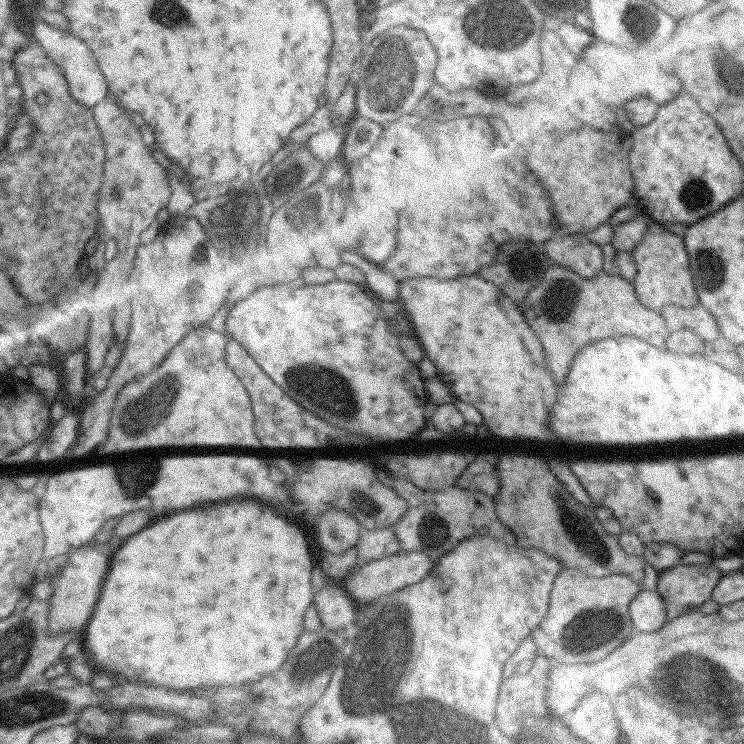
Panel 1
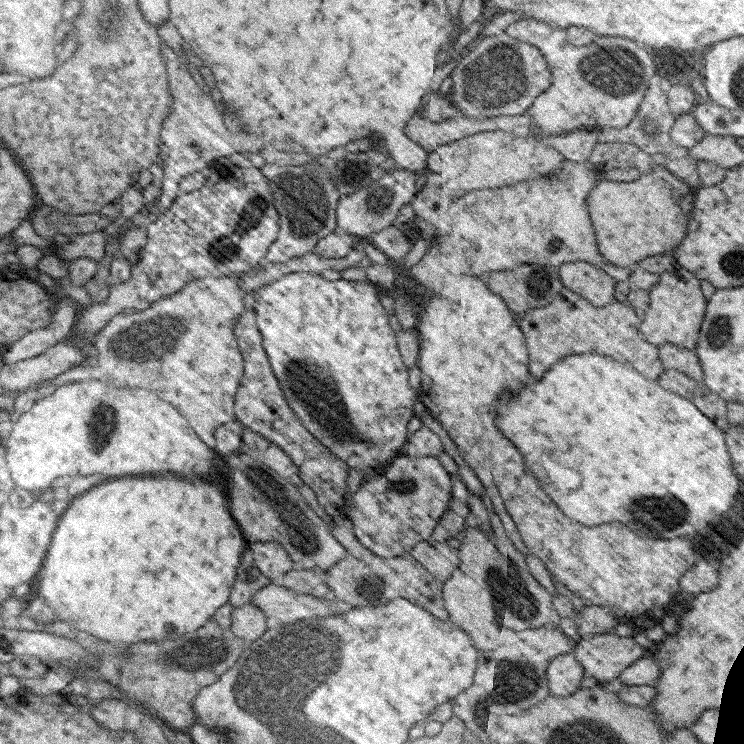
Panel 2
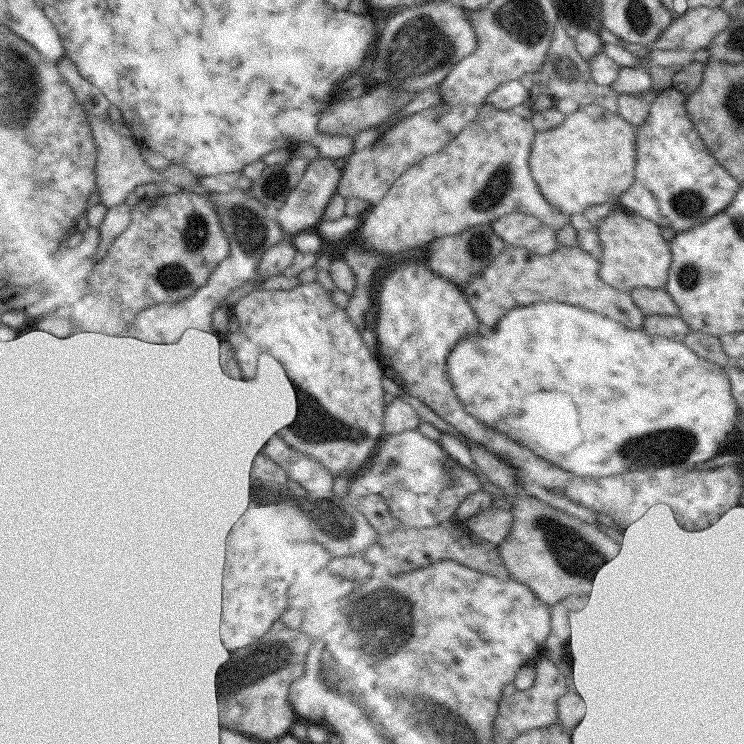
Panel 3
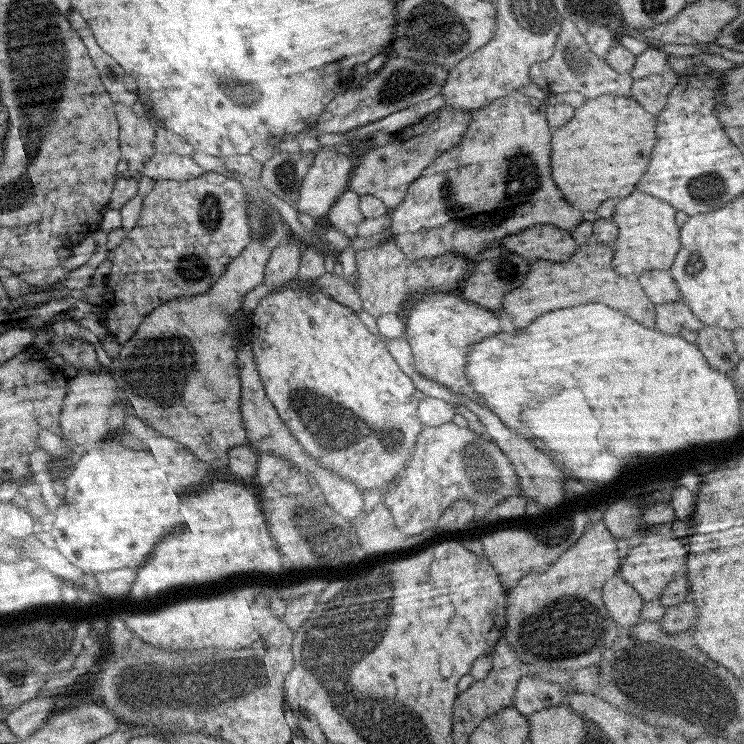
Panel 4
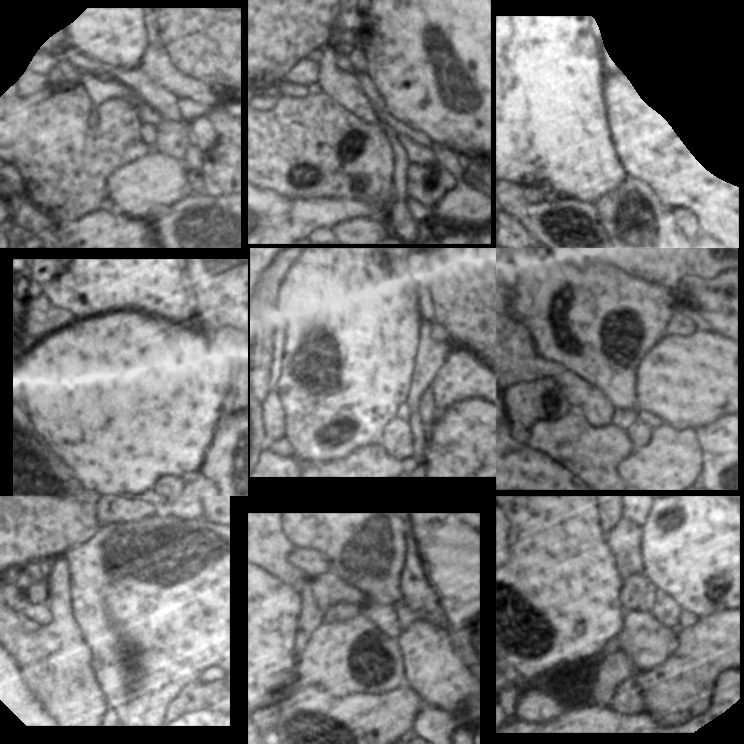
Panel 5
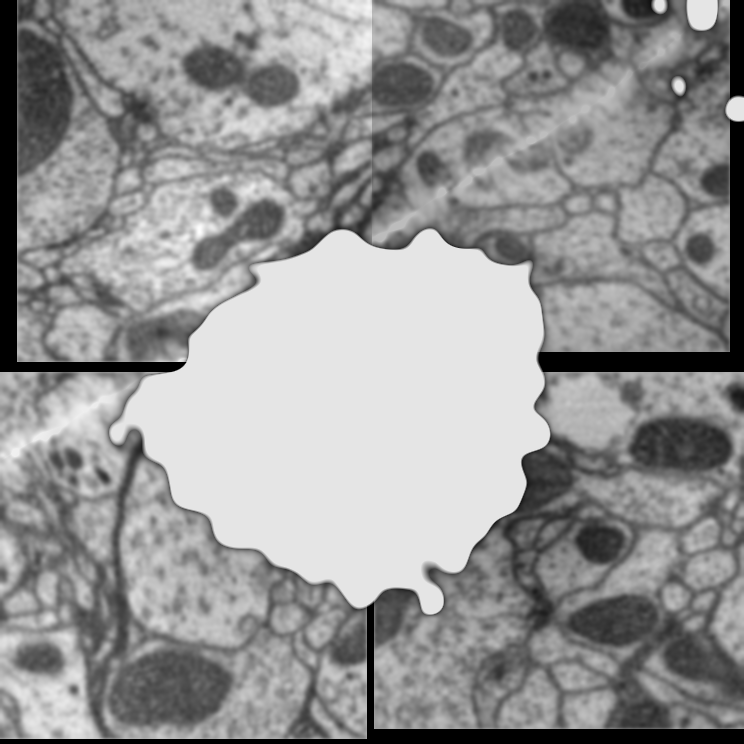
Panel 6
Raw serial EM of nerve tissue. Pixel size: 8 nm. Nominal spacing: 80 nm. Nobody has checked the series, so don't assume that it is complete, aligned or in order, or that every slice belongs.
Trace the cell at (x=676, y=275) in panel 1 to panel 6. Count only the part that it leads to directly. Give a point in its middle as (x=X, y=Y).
(x=652, y=209)

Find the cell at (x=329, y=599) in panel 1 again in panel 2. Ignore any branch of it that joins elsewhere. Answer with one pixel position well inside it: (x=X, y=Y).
(x=249, y=623)

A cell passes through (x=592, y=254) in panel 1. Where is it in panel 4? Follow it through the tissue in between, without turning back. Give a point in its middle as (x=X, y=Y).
(x=538, y=244)

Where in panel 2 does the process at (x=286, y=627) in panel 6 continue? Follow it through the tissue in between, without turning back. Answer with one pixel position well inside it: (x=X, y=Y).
(x=277, y=601)

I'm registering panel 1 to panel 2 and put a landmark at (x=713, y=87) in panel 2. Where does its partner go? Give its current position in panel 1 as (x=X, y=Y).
(x=603, y=25)

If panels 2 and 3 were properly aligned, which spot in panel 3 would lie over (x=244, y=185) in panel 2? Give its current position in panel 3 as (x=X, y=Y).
(x=179, y=212)

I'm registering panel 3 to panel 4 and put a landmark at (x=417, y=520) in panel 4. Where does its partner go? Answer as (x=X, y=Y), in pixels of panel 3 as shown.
(x=422, y=517)

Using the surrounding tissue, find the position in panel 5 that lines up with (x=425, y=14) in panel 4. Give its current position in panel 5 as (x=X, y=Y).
(x=628, y=196)

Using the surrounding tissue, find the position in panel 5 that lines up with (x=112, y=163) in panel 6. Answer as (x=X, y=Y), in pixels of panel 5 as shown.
(x=313, y=40)

